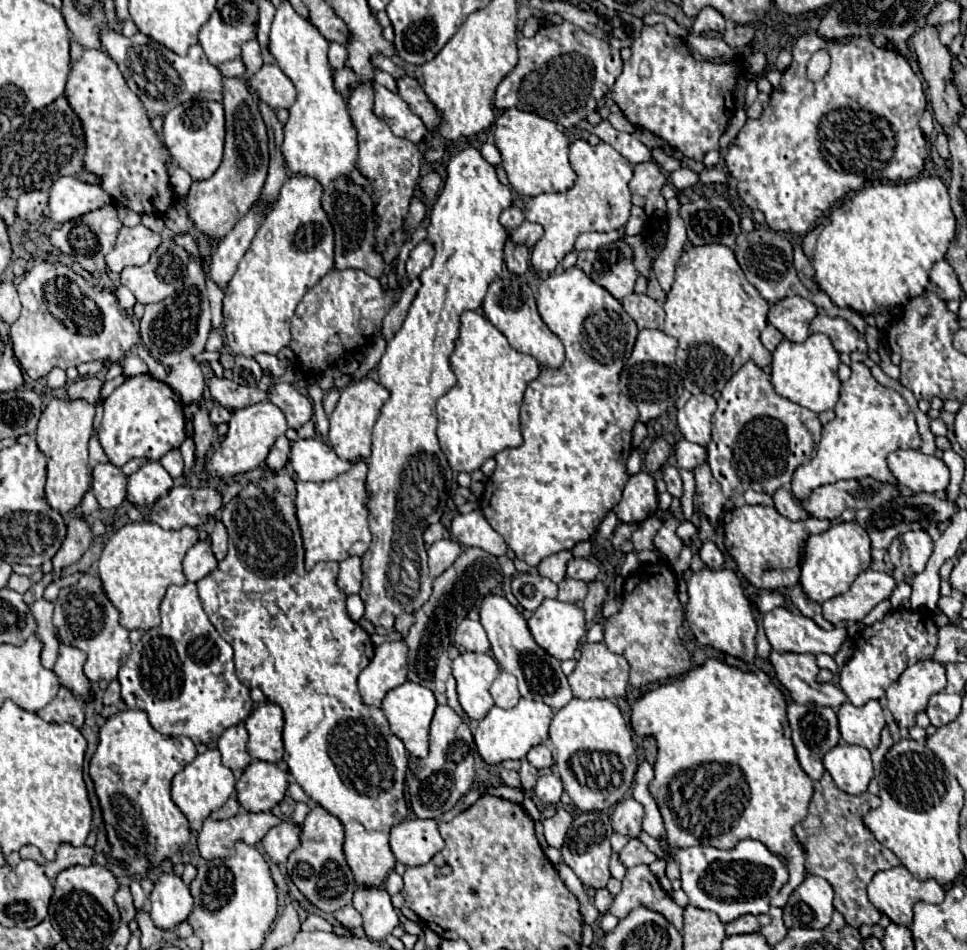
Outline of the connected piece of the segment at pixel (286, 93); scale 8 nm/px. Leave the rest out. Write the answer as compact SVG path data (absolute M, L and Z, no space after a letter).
M262 64L262 68L248 78L254 96L268 104L272 110L290 108L296 100L292 80L278 68L278 64Z

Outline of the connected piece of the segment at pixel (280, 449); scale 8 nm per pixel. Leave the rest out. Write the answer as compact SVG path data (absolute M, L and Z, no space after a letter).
M280 436L280 438L274 442L274 446L270 448L268 458L264 460L266 468L268 468L270 472L280 472L280 470L284 470L286 464L288 464L288 450L290 450L290 440L288 440L286 436Z

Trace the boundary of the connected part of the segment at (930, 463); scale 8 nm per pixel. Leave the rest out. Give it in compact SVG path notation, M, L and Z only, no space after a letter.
M896 450L888 454L888 468L896 480L912 492L940 492L950 482L950 470L944 460L926 456L920 450Z

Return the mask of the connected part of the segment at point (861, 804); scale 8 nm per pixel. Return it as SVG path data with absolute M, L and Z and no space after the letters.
M826 772L820 780L814 782L814 796L812 796L812 800L810 800L808 816L794 826L794 832L796 832L800 844L804 846L804 852L806 852L806 872L808 872L808 874L814 874L814 876L822 876L822 878L826 878L826 880L832 884L832 888L834 888L834 908L844 916L846 924L850 924L850 926L854 926L854 928L860 928L862 924L874 926L874 924L880 920L880 912L872 906L872 902L870 902L868 896L866 896L866 886L868 886L868 882L872 880L872 876L874 876L876 872L880 872L880 870L890 870L890 868L900 866L898 856L896 856L892 850L888 850L886 846L882 846L882 844L870 834L870 830L864 826L864 820L862 820L862 816L864 816L870 808L877 808L880 803L881 800L878 796L868 792L856 794L856 796L842 792L842 790L834 784L832 776Z

